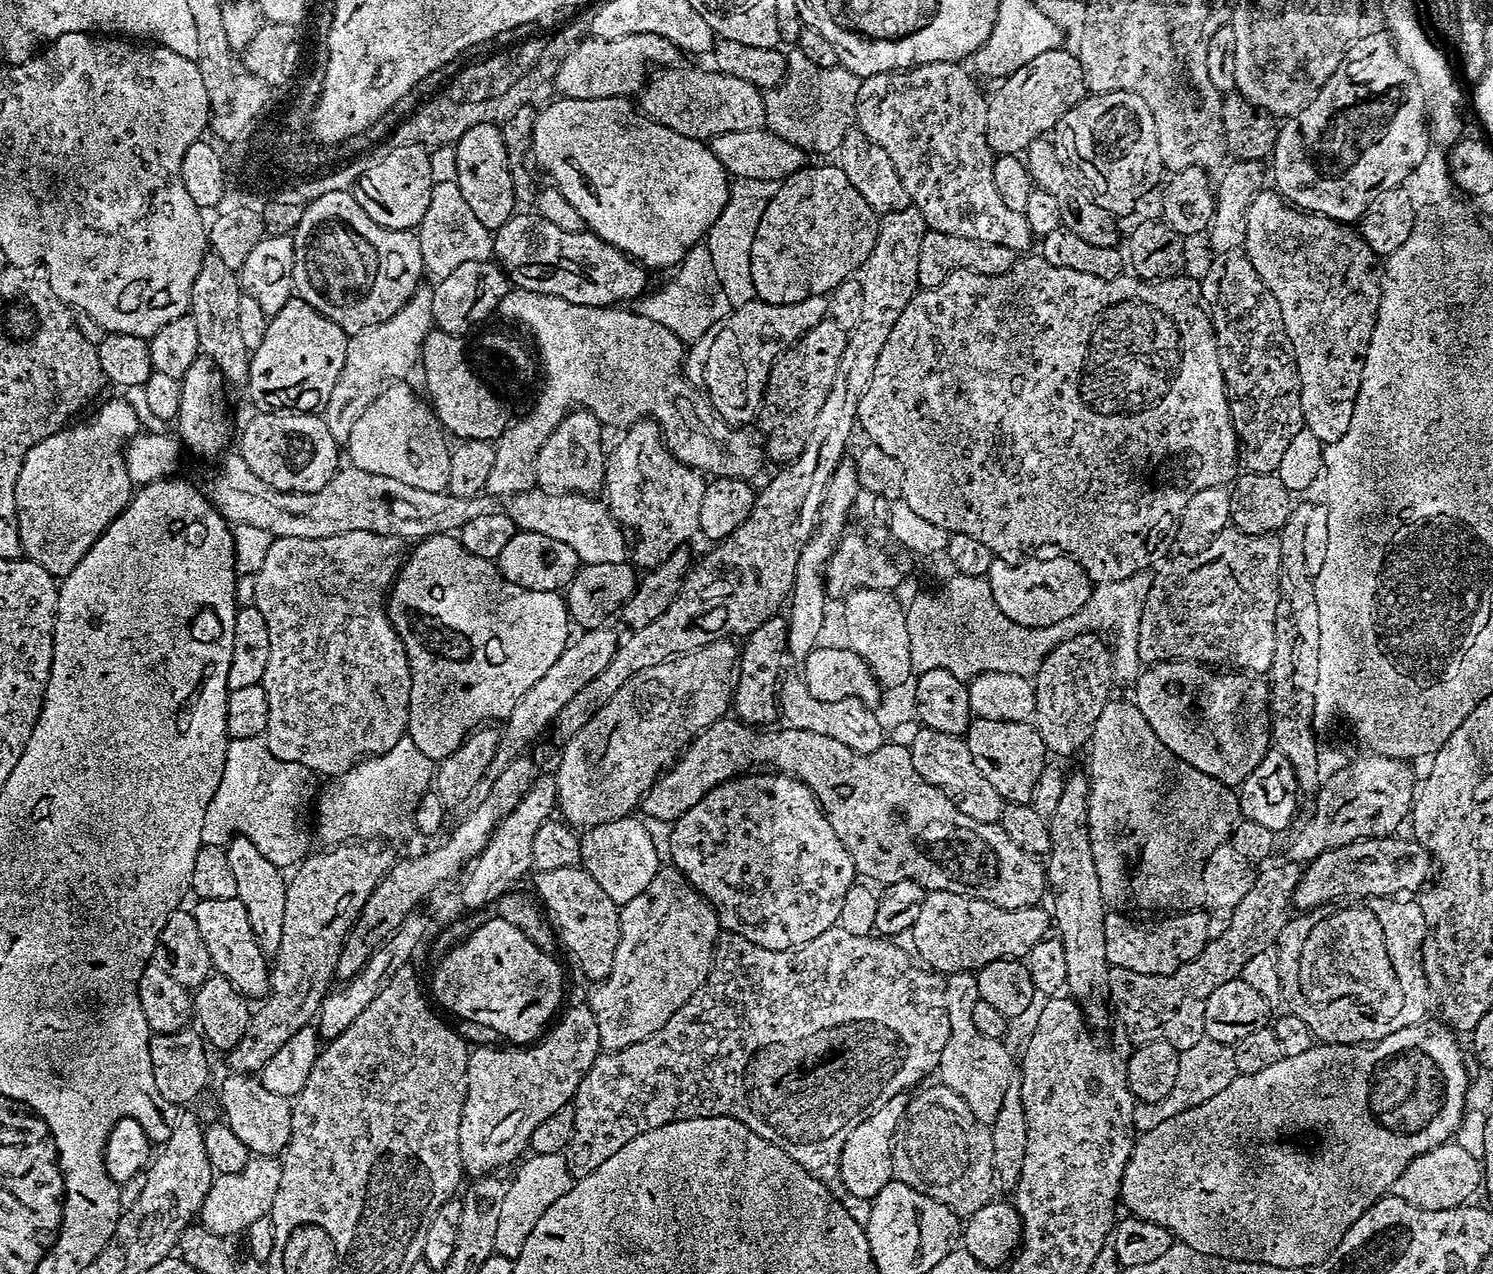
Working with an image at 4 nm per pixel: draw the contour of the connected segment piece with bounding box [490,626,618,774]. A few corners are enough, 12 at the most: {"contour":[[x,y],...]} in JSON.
{"contour":[[585,628],[503,721],[495,774],[610,665],[618,635]]}

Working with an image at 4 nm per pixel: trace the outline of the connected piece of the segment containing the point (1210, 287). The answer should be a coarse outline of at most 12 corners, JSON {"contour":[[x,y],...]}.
{"contour":[[1248,255],[1211,258],[1212,319],[1249,472],[1304,427],[1294,346]]}

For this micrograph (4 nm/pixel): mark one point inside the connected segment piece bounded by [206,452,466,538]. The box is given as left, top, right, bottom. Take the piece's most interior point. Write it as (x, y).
(348, 496)

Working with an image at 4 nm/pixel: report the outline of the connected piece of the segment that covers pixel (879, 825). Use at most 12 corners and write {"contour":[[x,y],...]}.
{"contour":[[715,720],[634,810],[670,830],[722,774],[808,774],[860,867],[1021,908],[1041,861],[907,744]]}

